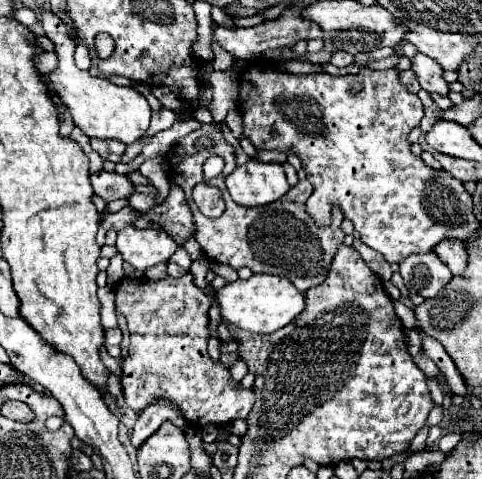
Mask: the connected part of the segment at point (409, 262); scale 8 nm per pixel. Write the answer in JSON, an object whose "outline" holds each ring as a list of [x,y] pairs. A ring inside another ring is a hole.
{"outline":[[[436,253],[406,257],[400,263],[400,275],[408,291],[422,297],[434,297],[452,279],[450,269]]]}

